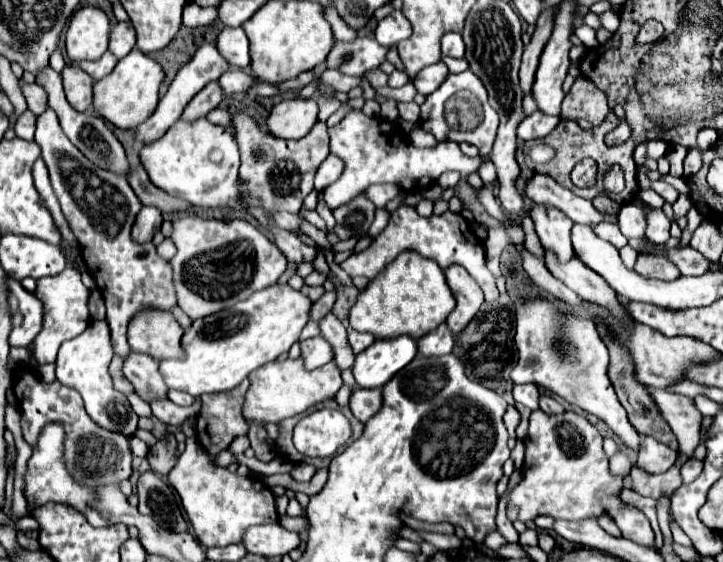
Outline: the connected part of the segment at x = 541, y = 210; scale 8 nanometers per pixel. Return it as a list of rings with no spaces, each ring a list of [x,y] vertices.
[[[533,204],[531,218],[535,222],[537,236],[547,250],[553,250],[561,262],[567,262],[567,258],[575,256],[571,246],[573,220],[569,216],[553,206]]]

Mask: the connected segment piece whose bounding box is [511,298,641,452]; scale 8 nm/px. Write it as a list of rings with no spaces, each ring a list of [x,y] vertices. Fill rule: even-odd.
[[[517,298],[515,318],[515,344],[519,346],[519,362],[513,368],[511,380],[515,384],[533,382],[551,390],[569,404],[575,404],[603,420],[621,438],[625,448],[639,452],[641,436],[627,420],[627,412],[617,400],[613,384],[607,376],[609,350],[601,342],[595,322],[575,312],[563,312],[555,302],[545,298]]]

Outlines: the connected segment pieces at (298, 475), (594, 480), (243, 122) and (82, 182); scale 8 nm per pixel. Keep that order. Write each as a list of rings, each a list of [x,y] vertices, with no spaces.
[[[301,462],[301,464],[295,464],[293,470],[291,470],[291,478],[295,482],[309,482],[313,476],[315,476],[315,466],[313,464]]]
[[[541,410],[531,412],[529,434],[525,438],[523,480],[509,494],[509,520],[527,522],[543,514],[557,520],[583,520],[605,514],[617,522],[625,538],[641,546],[653,546],[655,534],[647,516],[635,506],[625,504],[621,500],[621,490],[621,478],[613,478],[609,472],[603,436],[583,414],[571,410],[551,416]]]
[[[233,114],[233,130],[241,152],[239,178],[245,180],[243,200],[251,206],[263,206],[275,214],[281,210],[297,214],[305,196],[313,190],[313,178],[319,164],[329,156],[329,134],[325,122],[317,122],[313,130],[301,140],[271,140],[267,132],[261,132],[259,124],[247,114]]]
[[[51,108],[37,116],[35,126],[35,142],[39,144],[41,158],[47,164],[55,196],[81,244],[87,270],[105,298],[113,350],[117,356],[127,358],[131,350],[127,344],[129,320],[145,308],[173,310],[173,306],[177,306],[171,264],[157,256],[151,242],[137,244],[131,240],[131,226],[141,210],[141,202],[133,194],[127,178],[93,166],[63,134],[57,114]]]

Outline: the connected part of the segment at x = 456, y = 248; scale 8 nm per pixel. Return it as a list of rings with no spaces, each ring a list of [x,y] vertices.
[[[399,206],[391,214],[391,220],[389,220],[387,228],[371,242],[371,246],[365,248],[365,250],[361,250],[361,252],[357,252],[357,254],[353,254],[353,256],[349,256],[341,264],[341,268],[351,278],[353,276],[367,276],[369,280],[373,280],[401,252],[409,252],[409,250],[421,254],[423,258],[429,258],[429,260],[437,262],[443,270],[449,268],[451,264],[457,264],[457,254],[459,254],[459,260],[467,260],[467,272],[481,286],[481,290],[485,294],[485,302],[491,302],[491,296],[495,296],[495,280],[493,280],[493,274],[485,266],[483,244],[473,236],[473,230],[469,228],[467,220],[461,214],[453,214],[453,212],[445,212],[441,216],[423,218],[423,216],[419,216],[415,212],[415,208],[411,208],[411,206]]]

